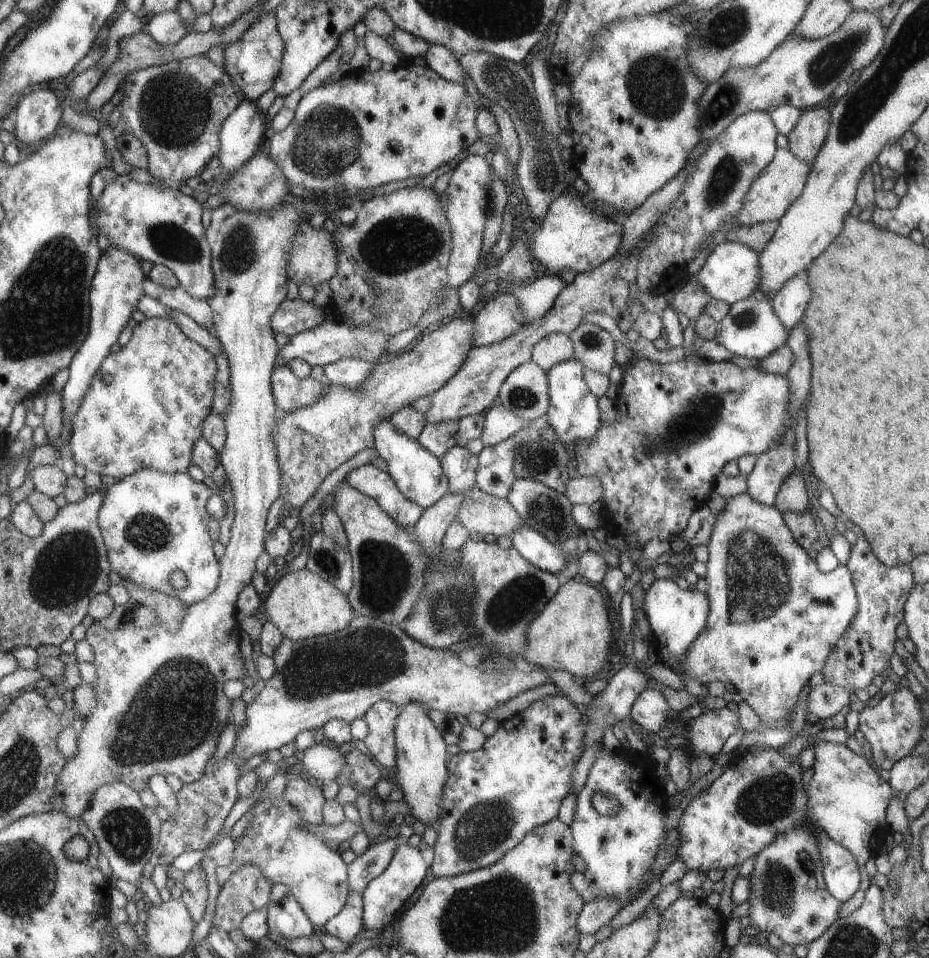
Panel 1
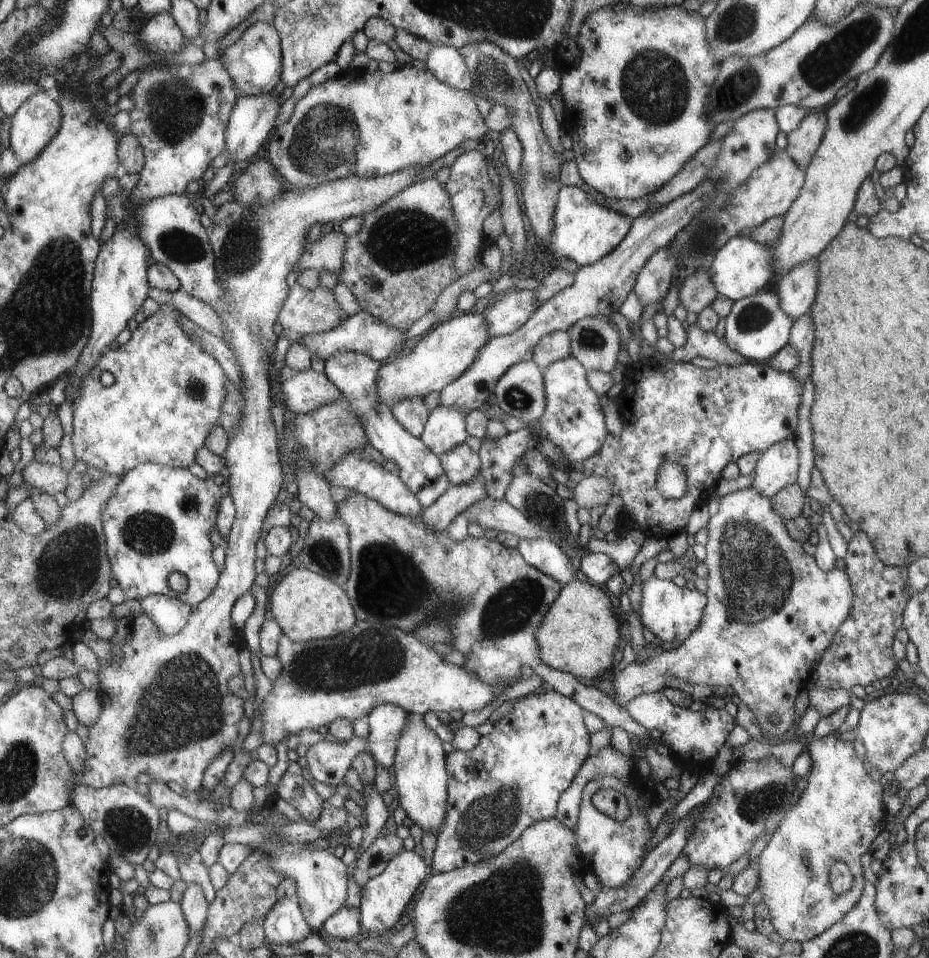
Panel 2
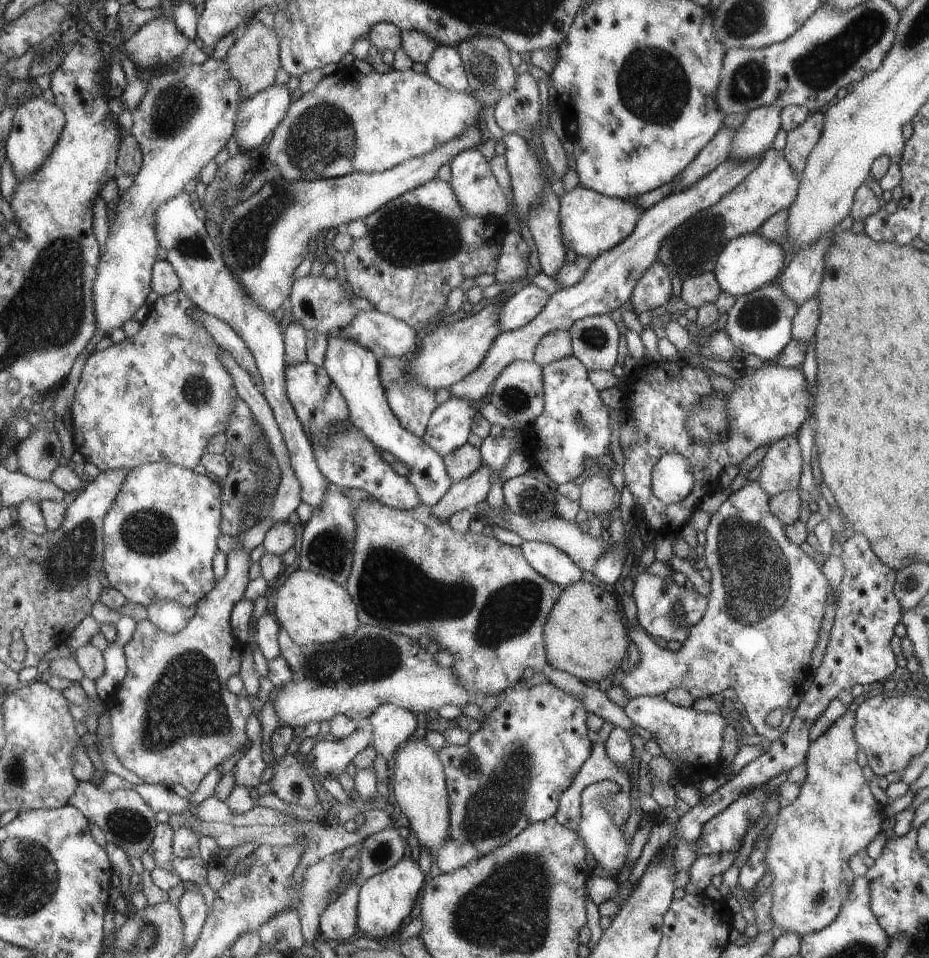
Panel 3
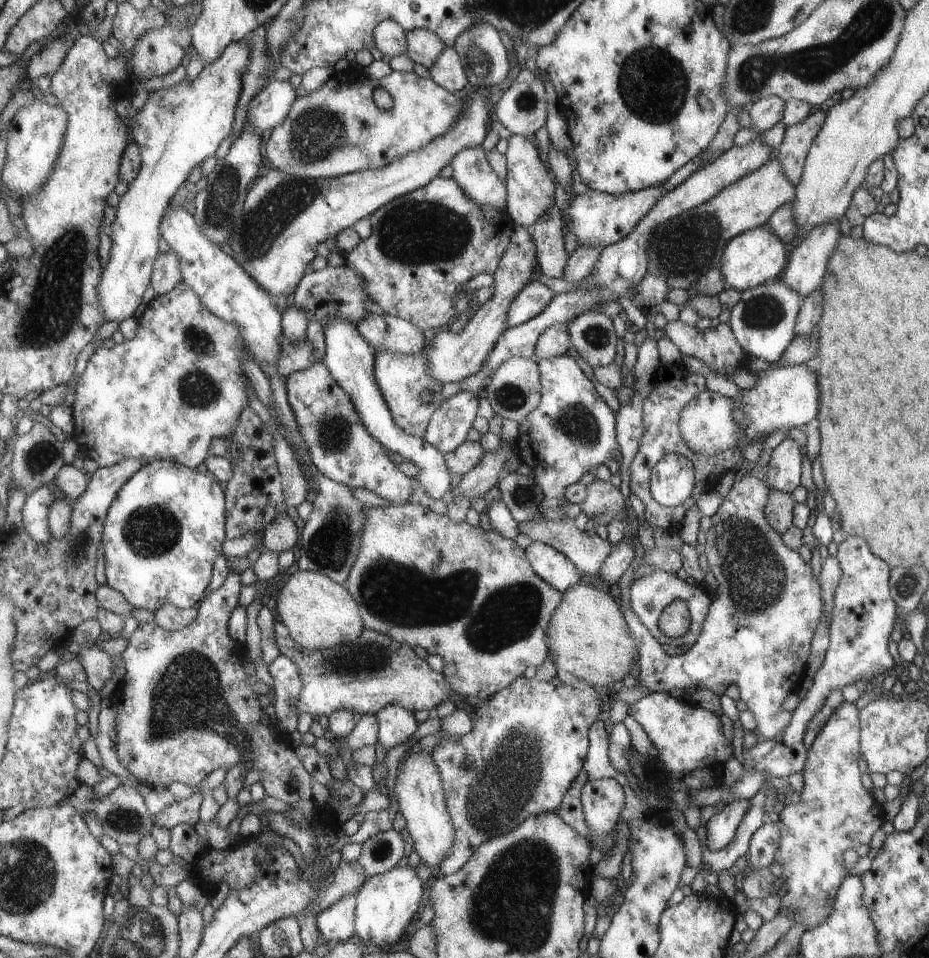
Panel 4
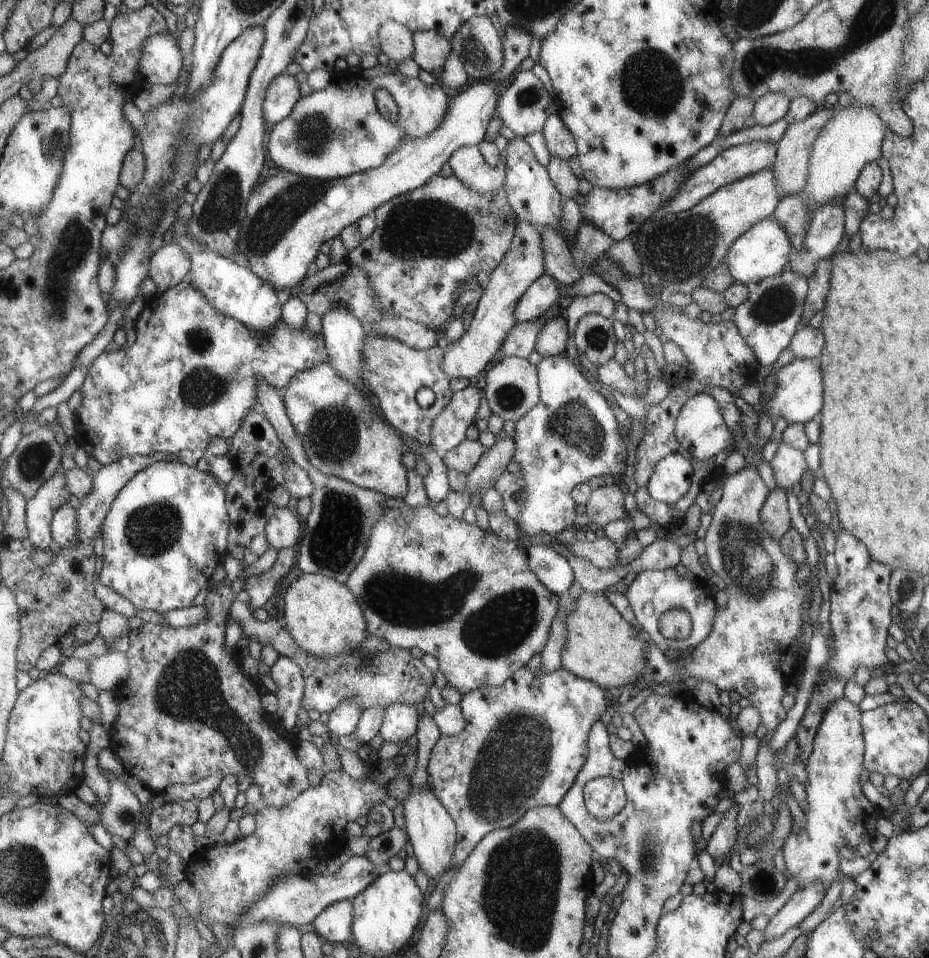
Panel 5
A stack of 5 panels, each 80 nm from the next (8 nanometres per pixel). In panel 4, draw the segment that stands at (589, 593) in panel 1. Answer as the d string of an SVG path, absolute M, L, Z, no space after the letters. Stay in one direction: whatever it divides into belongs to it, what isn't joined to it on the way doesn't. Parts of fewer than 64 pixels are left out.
M577 584L563 592L563 598L556 610L553 611L551 623L548 626L549 650L554 656L558 673L581 679L587 684L605 690L621 683L621 678L627 674L627 670L631 666L635 652L638 652L633 646L631 633L627 632L628 624L625 624L625 621L620 608L617 608L617 604L601 588Z

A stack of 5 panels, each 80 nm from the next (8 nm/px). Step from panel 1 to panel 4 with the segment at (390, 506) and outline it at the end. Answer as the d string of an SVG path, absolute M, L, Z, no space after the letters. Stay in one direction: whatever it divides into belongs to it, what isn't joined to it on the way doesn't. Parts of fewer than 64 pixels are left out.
M324 362L294 372L288 378L288 399L292 404L301 434L310 450L310 458L321 472L350 487L365 488L404 505L413 496L412 478L391 460L390 450L363 424L352 396L335 380Z

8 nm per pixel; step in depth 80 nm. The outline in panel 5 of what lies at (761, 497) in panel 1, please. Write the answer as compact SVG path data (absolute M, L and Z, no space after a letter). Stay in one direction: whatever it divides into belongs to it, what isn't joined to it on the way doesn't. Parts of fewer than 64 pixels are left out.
M779 442L772 460L769 461L777 486L781 489L791 488L792 484L799 482L805 470L805 458L801 449Z

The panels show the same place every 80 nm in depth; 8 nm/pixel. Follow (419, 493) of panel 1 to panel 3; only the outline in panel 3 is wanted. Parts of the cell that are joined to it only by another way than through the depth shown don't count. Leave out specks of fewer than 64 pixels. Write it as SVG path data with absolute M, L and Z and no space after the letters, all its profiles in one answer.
M343 329L332 330L328 336L328 351L324 367L337 386L344 392L351 410L353 424L372 440L380 450L392 453L409 468L409 480L417 487L423 503L435 506L449 492L454 480L449 476L444 456L437 452L424 438L409 432L395 416L386 388L382 383L380 359L359 341L348 337Z

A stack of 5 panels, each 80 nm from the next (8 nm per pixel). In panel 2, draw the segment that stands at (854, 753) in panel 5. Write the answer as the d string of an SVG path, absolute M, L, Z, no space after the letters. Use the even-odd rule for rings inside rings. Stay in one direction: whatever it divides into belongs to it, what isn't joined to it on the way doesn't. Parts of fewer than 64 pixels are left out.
M845 727L826 734L821 738L812 738L806 752L810 758L807 785L798 796L796 803L786 812L783 823L776 828L761 850L756 860L759 888L763 888L761 901L767 907L769 923L785 941L803 941L820 935L847 914L860 898L864 888L859 857L867 853L871 841L883 828L883 787L884 782L877 777L871 780L863 770L863 764L853 754L853 744L849 740L839 738ZM834 861L843 861L852 874L852 885L841 894L832 891L828 876L829 866Z

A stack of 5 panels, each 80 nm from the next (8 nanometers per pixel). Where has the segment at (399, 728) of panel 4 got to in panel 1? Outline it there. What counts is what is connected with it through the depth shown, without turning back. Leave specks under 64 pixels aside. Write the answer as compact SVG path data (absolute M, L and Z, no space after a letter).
M383 699L369 708L362 718L368 727L364 744L370 755L387 768L398 765L396 730L403 711L403 706Z

